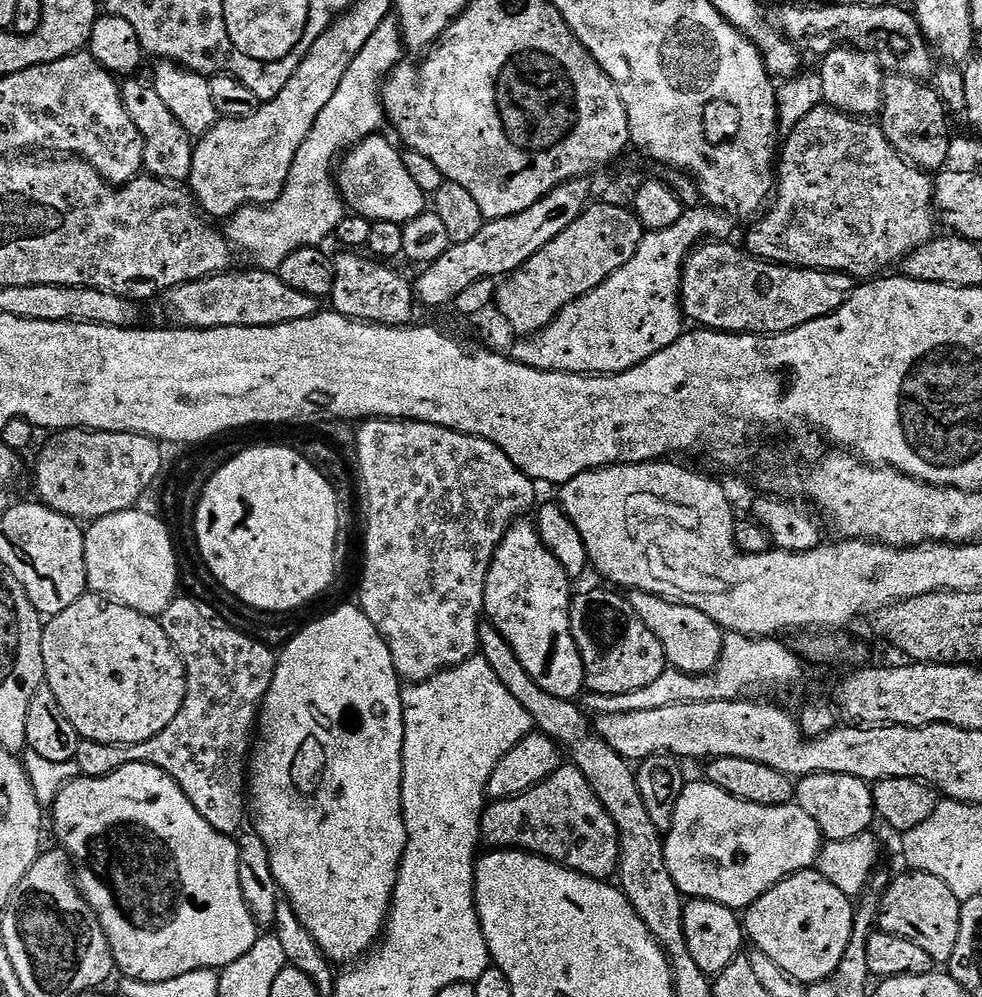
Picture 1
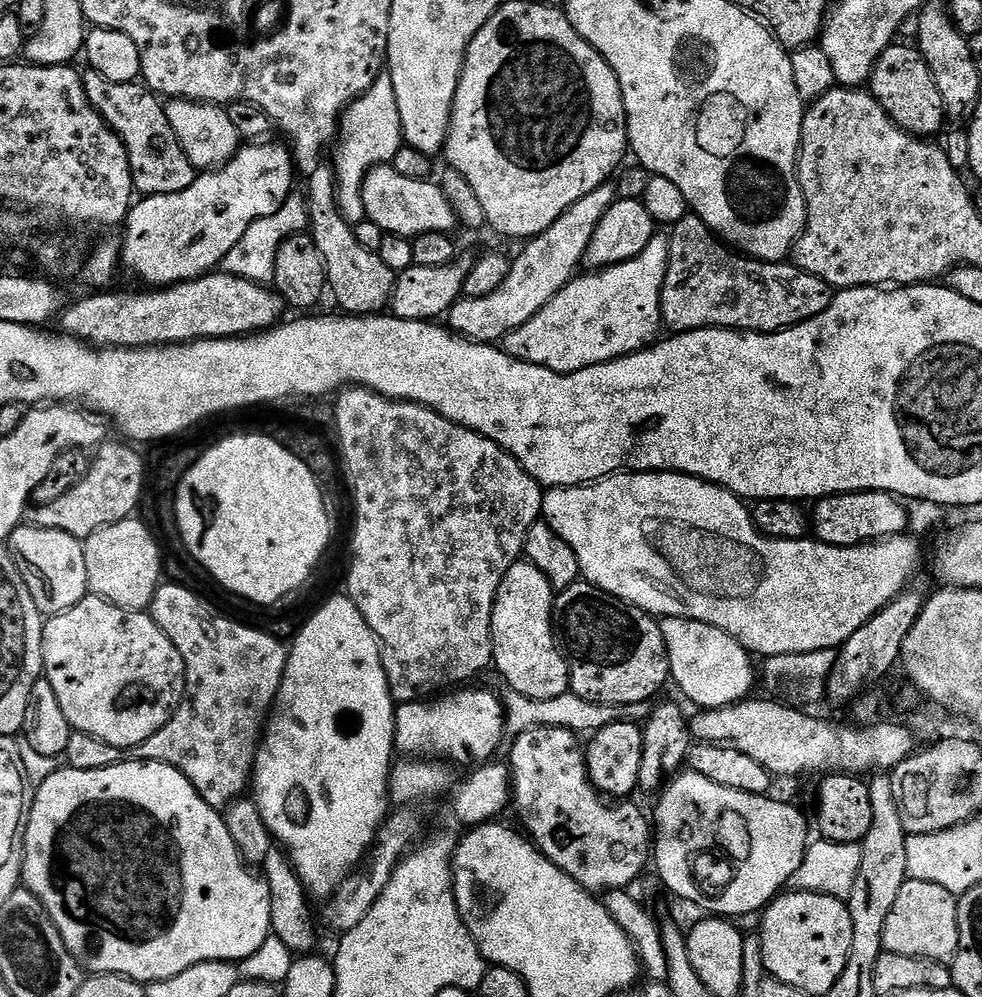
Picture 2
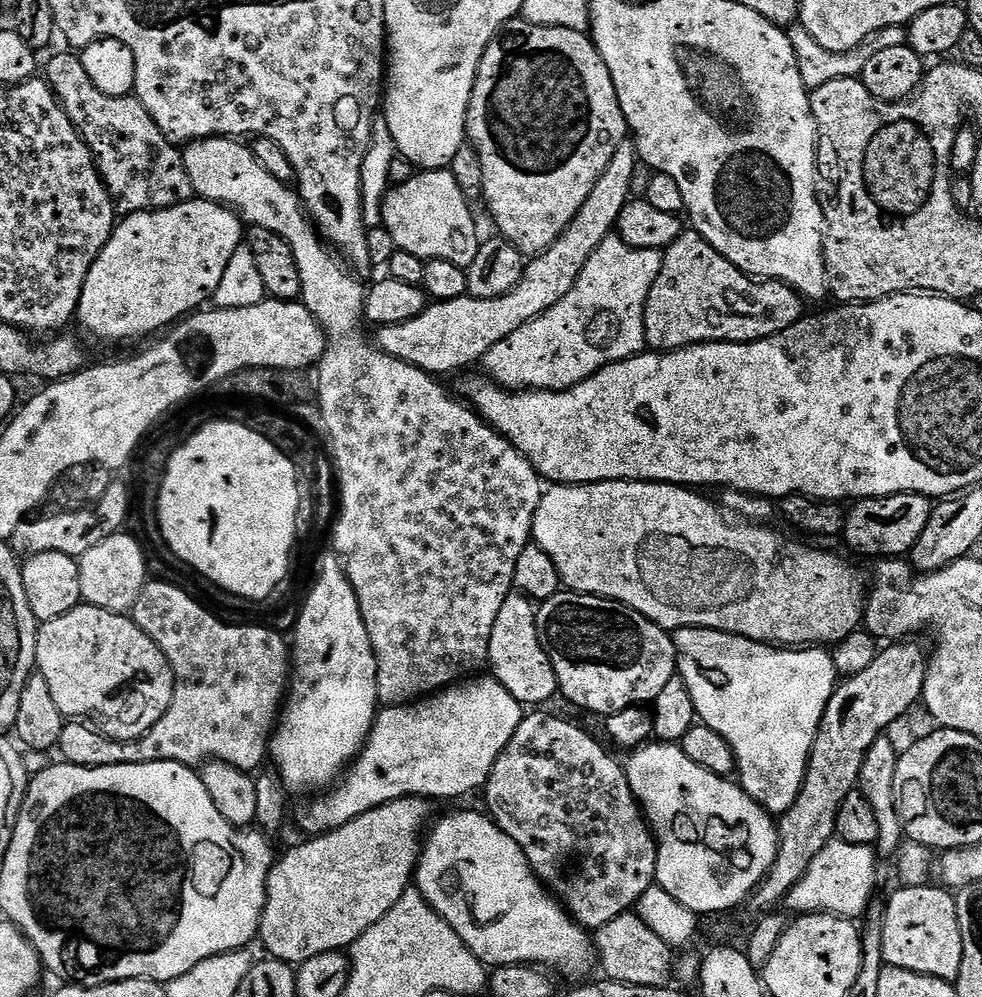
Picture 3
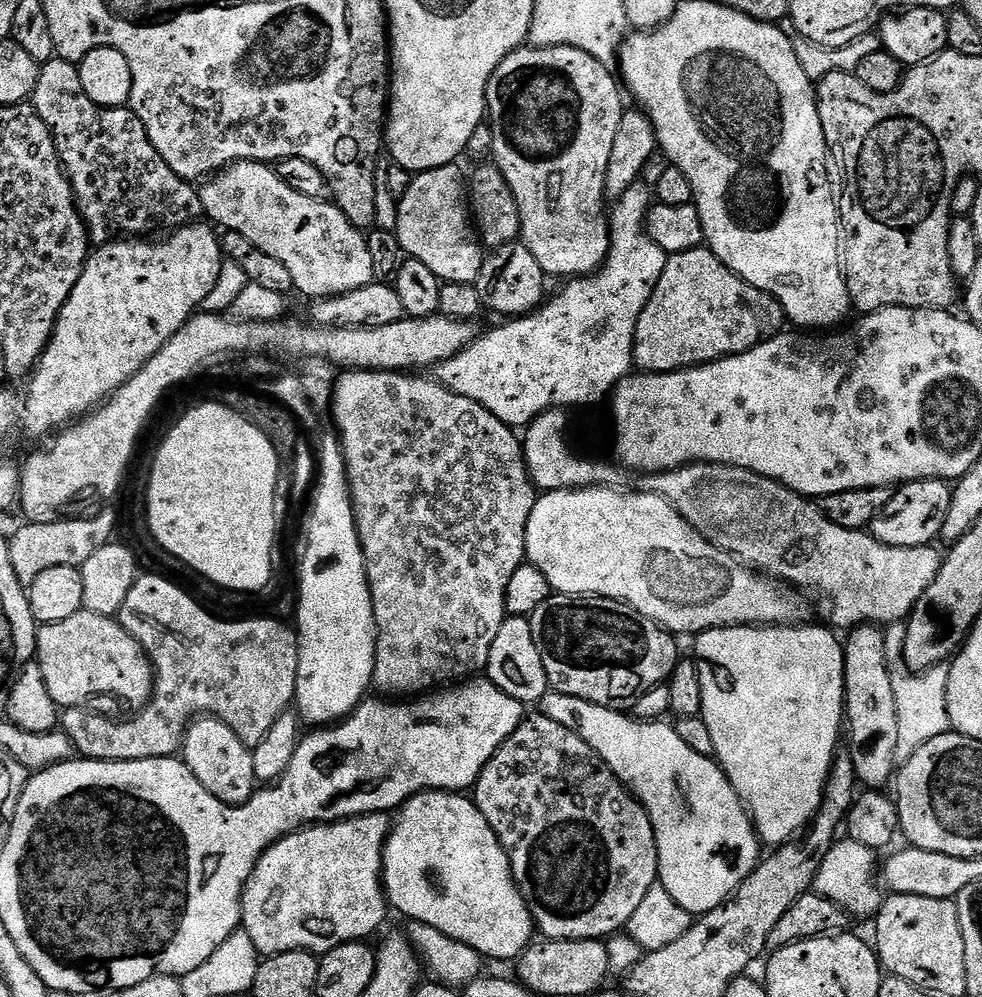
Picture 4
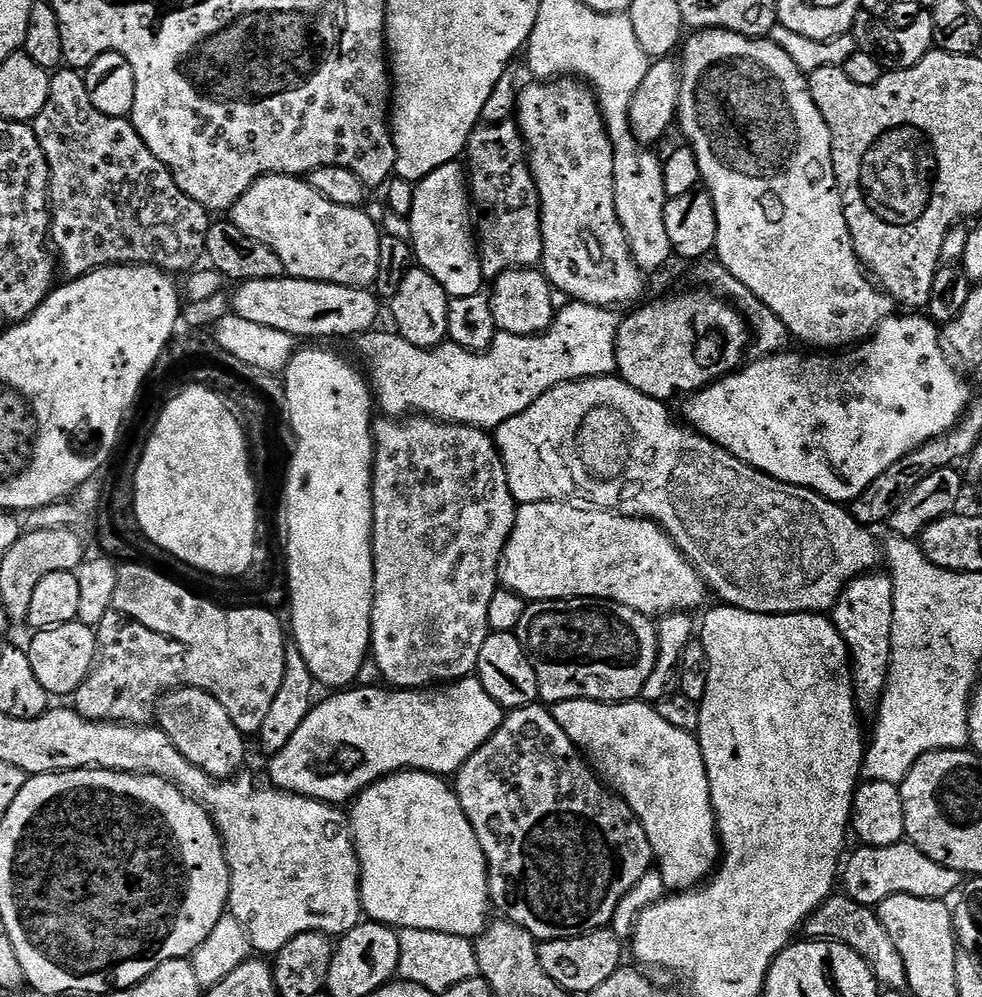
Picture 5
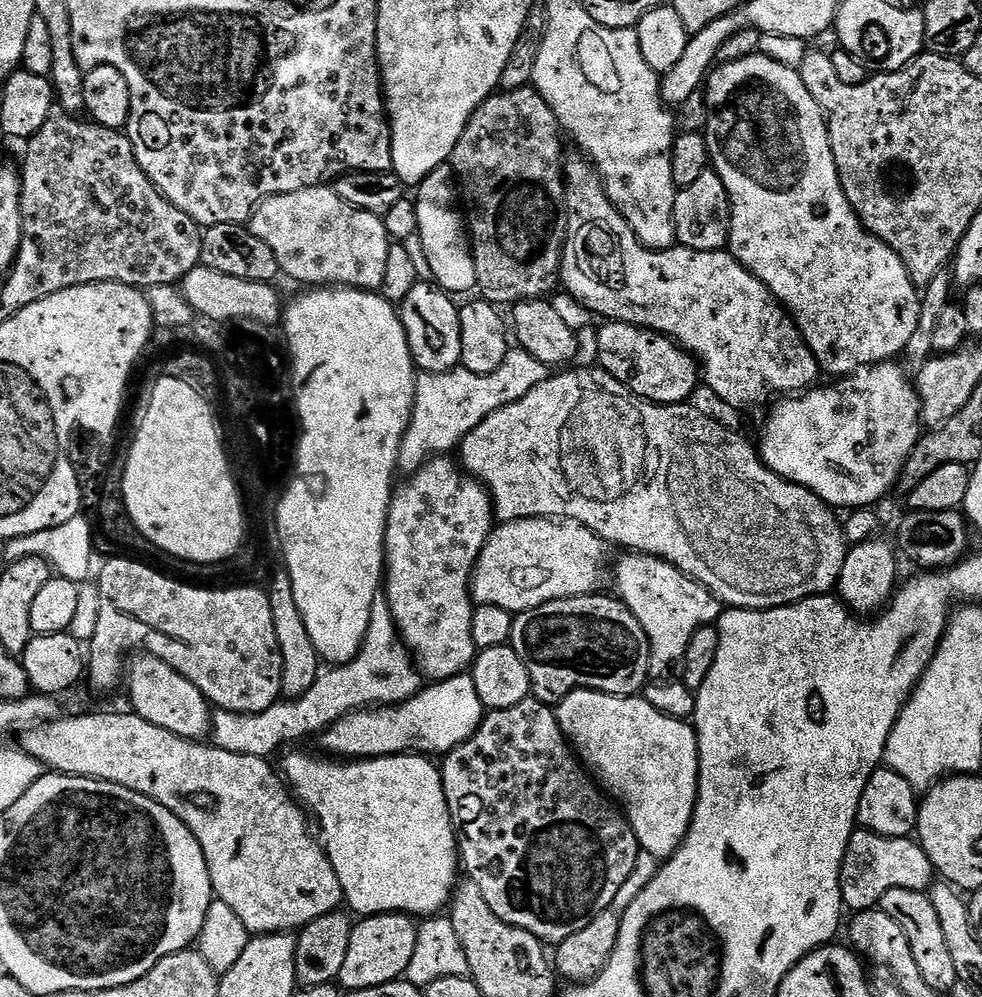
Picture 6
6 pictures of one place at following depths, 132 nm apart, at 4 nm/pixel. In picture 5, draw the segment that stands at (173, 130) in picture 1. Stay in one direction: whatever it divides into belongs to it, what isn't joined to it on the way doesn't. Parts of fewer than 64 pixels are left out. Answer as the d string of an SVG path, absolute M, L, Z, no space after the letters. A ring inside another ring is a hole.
M67 66L51 73L50 98L46 98L46 106L42 106L42 114L38 114L34 121L36 137L42 146L42 154L46 154L48 163L48 207L50 209L50 244L58 257L58 268L65 272L68 280L76 280L79 276L90 274L99 268L108 268L111 264L148 264L152 268L160 268L163 272L188 274L201 263L205 255L204 243L206 234L213 224L213 217L194 198L190 198L174 182L172 172L142 142L142 138L136 132L131 119L122 116L107 116L102 110L94 110L94 102L90 102L90 94L86 90L86 82L83 75L75 68Z

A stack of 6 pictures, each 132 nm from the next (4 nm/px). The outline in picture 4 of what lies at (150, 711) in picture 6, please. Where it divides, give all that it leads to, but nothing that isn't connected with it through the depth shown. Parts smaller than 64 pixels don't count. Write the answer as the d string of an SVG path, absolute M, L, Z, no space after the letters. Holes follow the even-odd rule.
M213 716L197 718L188 725L182 745L184 765L223 804L245 804L257 791L258 781L254 774L252 749L245 746L228 726Z

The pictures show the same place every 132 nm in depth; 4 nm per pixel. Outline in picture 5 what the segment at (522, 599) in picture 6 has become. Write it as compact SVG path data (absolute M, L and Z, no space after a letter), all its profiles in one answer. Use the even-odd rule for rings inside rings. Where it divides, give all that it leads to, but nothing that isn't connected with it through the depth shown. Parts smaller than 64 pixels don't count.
M563 500L517 507L514 530L504 551L504 563L500 565L500 583L528 602L577 598L613 600L615 604L630 606L630 610L638 610L649 618L666 616L669 612L691 613L692 608L703 609L704 599L710 596L710 589L698 570L654 521L621 516L591 506L577 506Z

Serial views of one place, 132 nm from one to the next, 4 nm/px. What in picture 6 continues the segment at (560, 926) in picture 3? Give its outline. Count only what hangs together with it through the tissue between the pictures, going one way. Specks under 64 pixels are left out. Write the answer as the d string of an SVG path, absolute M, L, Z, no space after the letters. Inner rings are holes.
M292 752L284 760L282 776L287 787L294 793L301 808L310 810L311 815L320 819L319 839L324 845L324 853L334 866L334 874L338 874L338 882L342 882L342 890L347 907L352 907L353 913L361 917L379 916L382 912L403 912L413 918L428 918L439 913L439 908L447 909L458 887L456 871L461 871L460 850L456 847L456 831L450 818L450 810L444 793L444 777L441 769L431 764L429 757L424 754L405 754L402 756L373 756L363 760L345 762L340 758L325 758L323 755L311 756L308 752Z

